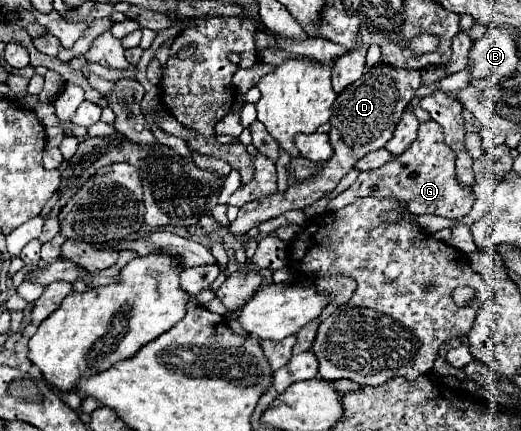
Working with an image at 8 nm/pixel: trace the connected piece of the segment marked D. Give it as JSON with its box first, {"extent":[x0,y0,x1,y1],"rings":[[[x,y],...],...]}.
{"extent":[229,63,421,237],"rings":[[[379,63],[371,71],[365,71],[365,75],[357,83],[353,83],[351,87],[347,87],[343,93],[337,95],[337,101],[333,107],[333,117],[329,121],[331,123],[329,139],[335,149],[335,155],[329,161],[325,161],[323,167],[311,179],[299,181],[297,185],[287,187],[285,193],[275,193],[261,201],[253,201],[253,203],[241,207],[235,223],[229,225],[229,233],[235,237],[241,237],[249,229],[259,227],[263,221],[279,217],[281,213],[291,211],[291,209],[305,209],[305,207],[313,205],[317,199],[321,199],[325,193],[333,191],[337,187],[337,183],[351,171],[351,167],[363,155],[385,147],[385,143],[391,139],[397,123],[401,121],[403,111],[411,103],[419,85],[421,85],[419,71],[393,69],[383,63]]]}

